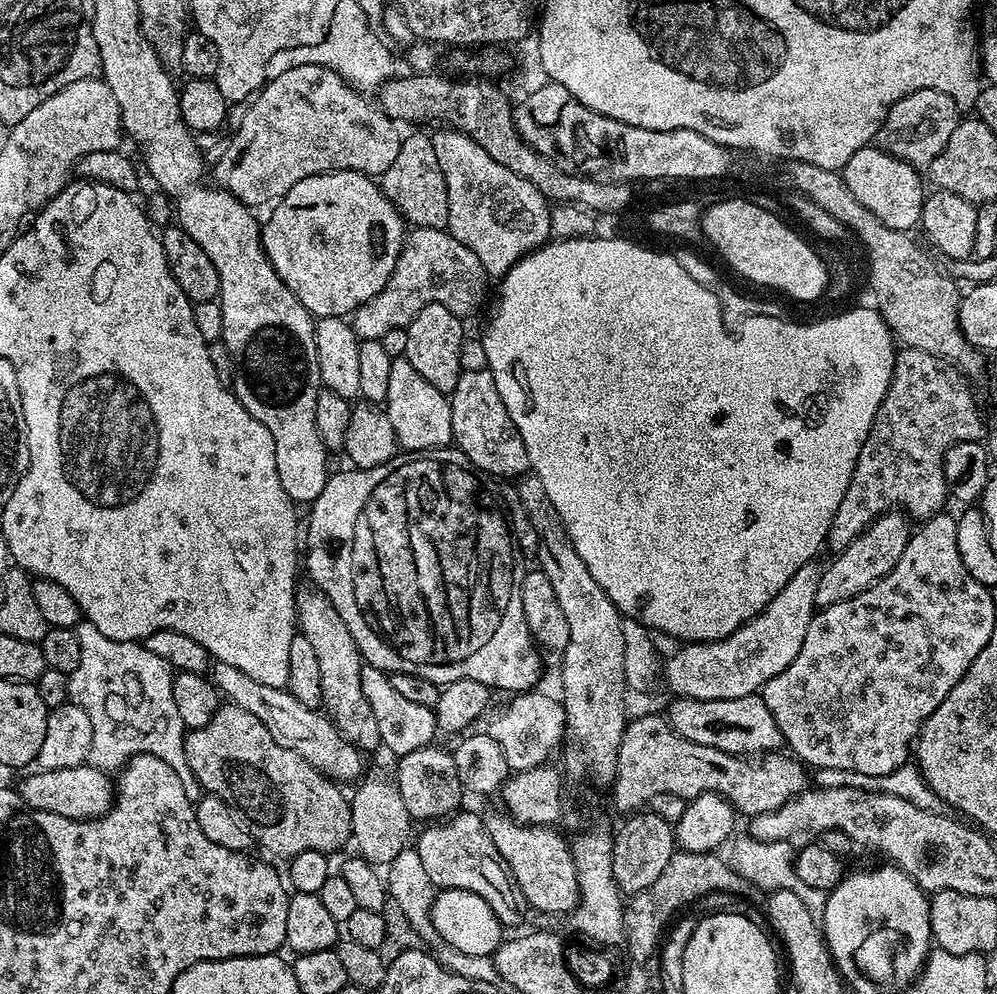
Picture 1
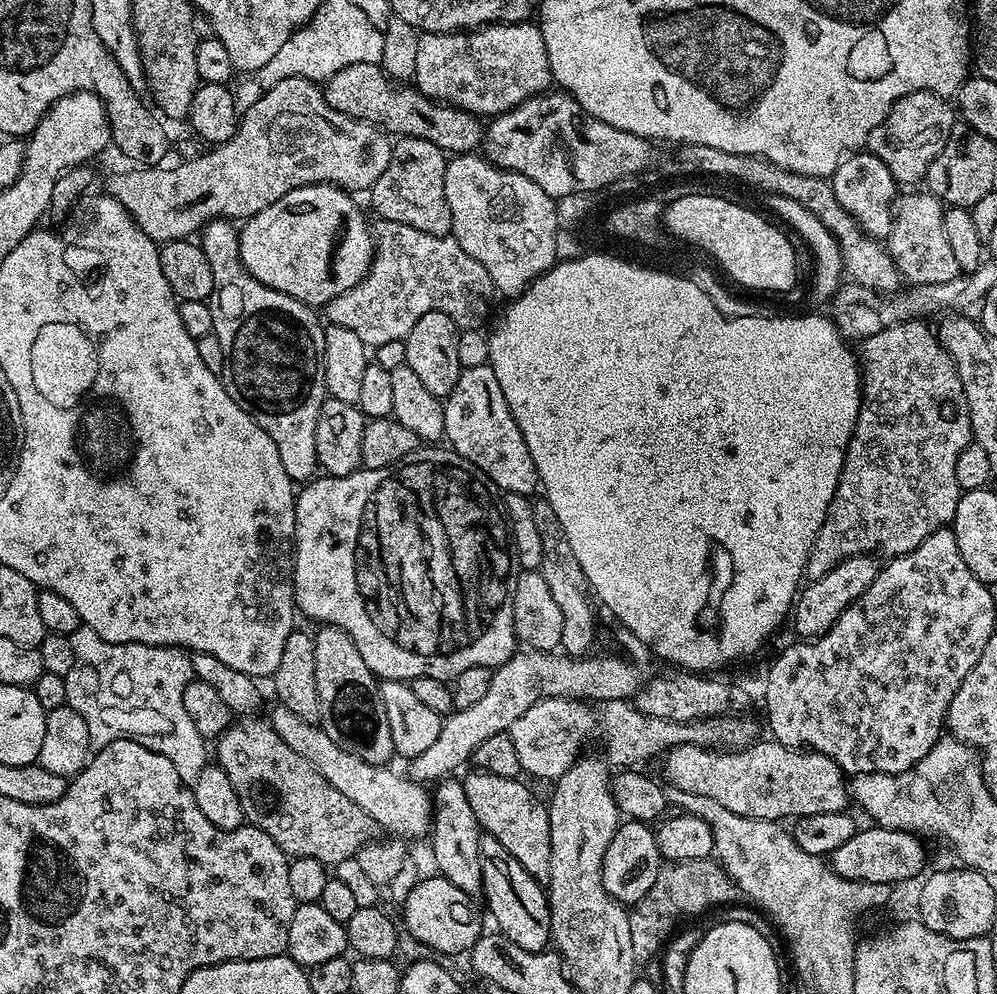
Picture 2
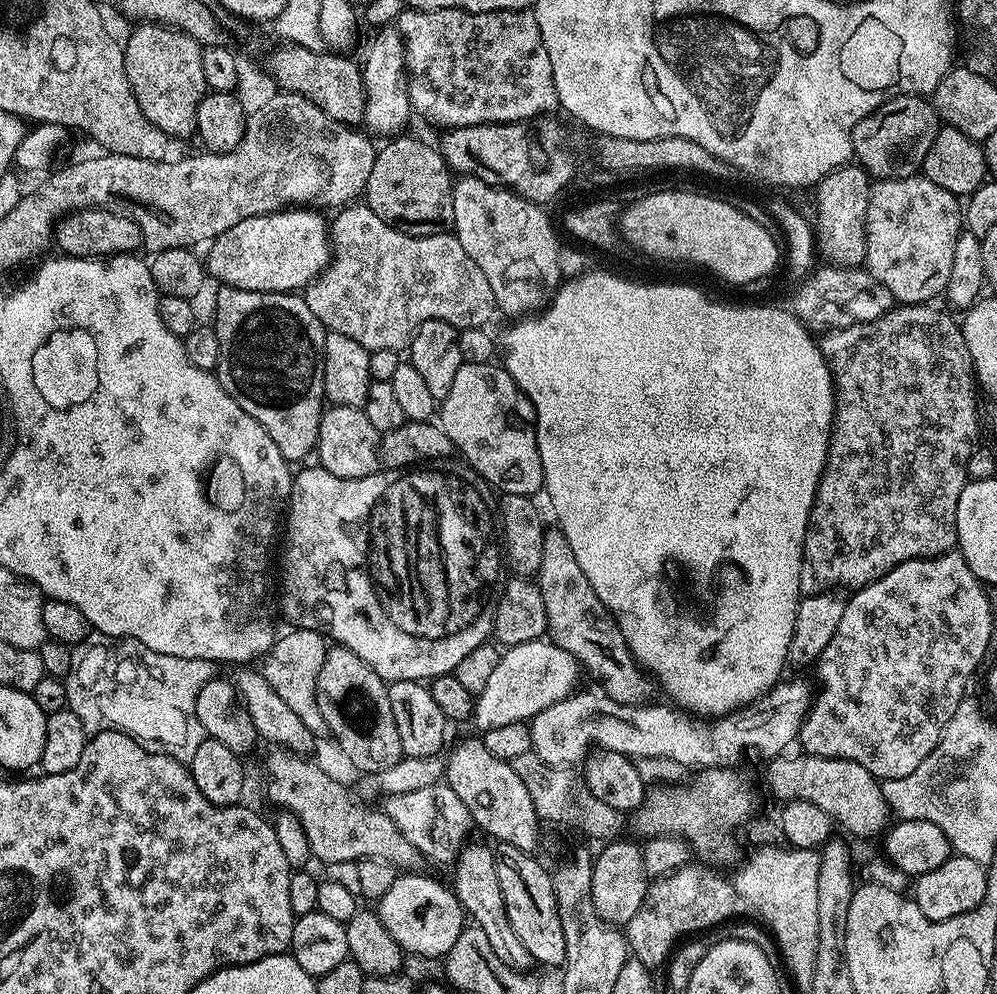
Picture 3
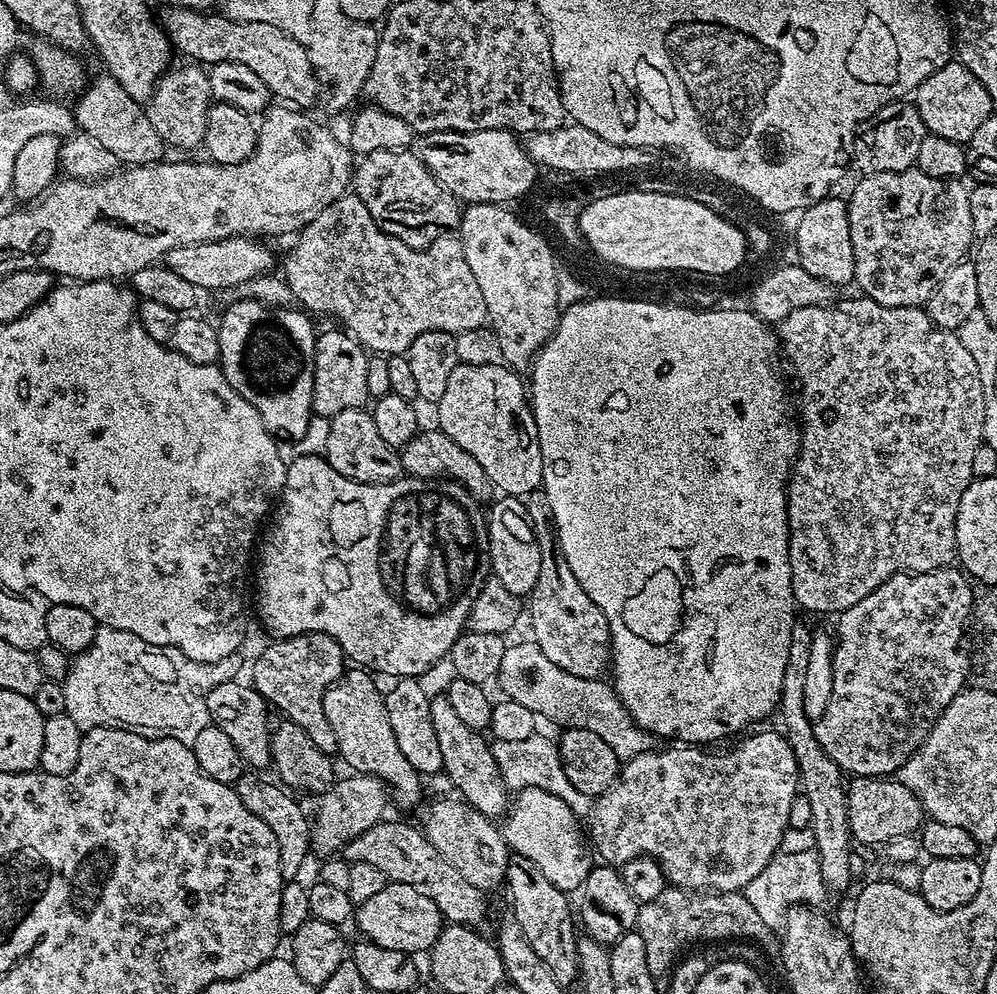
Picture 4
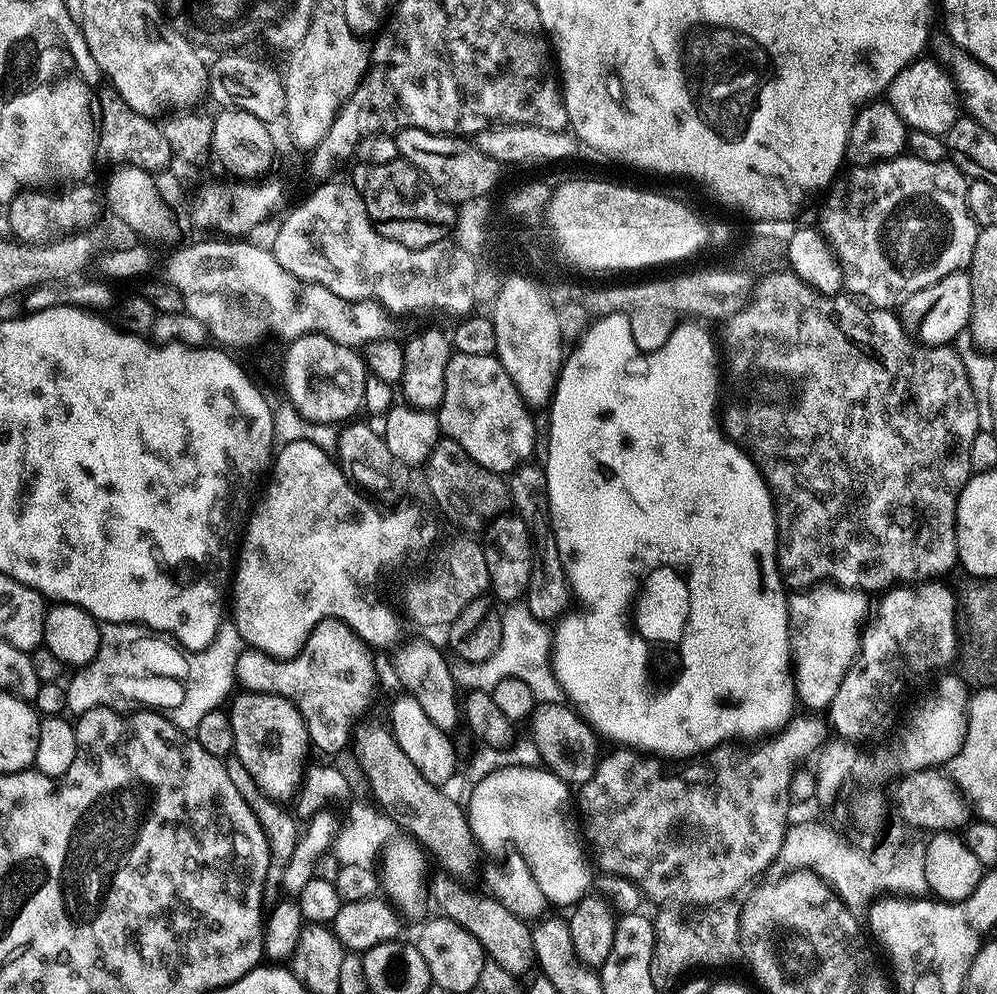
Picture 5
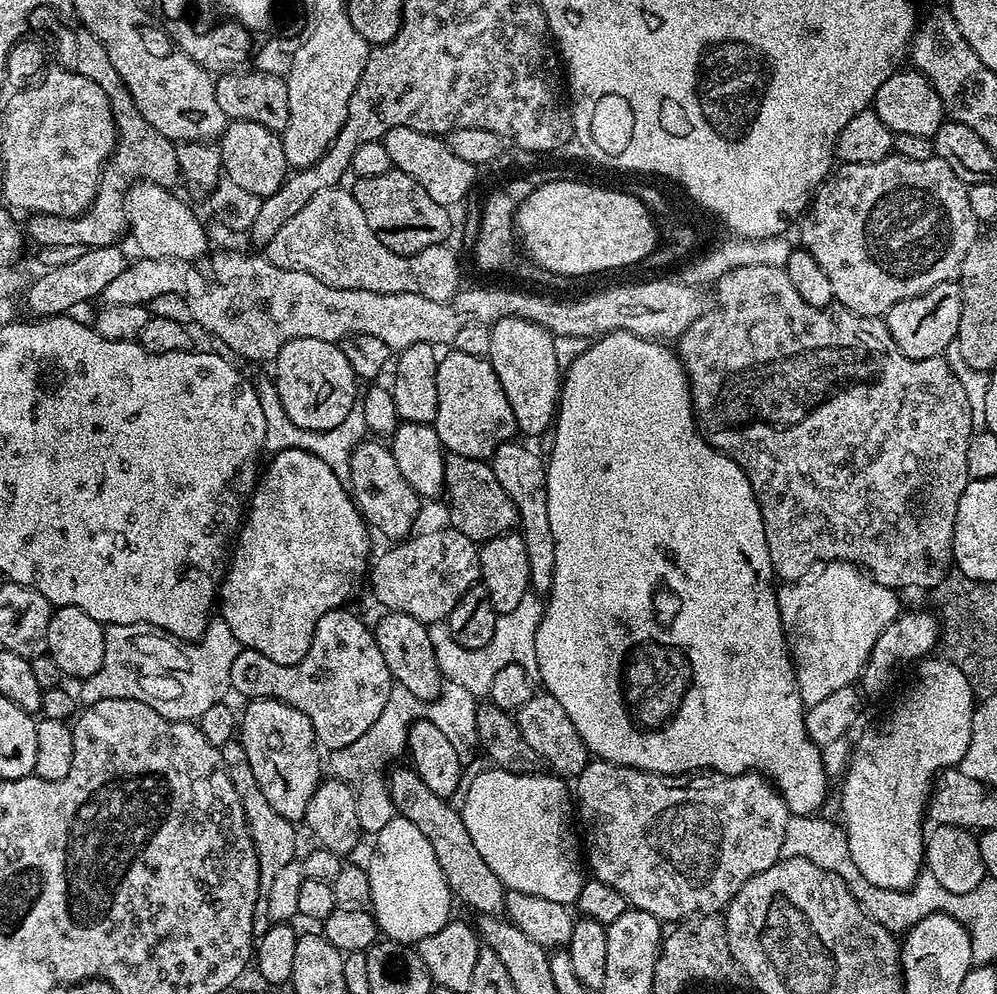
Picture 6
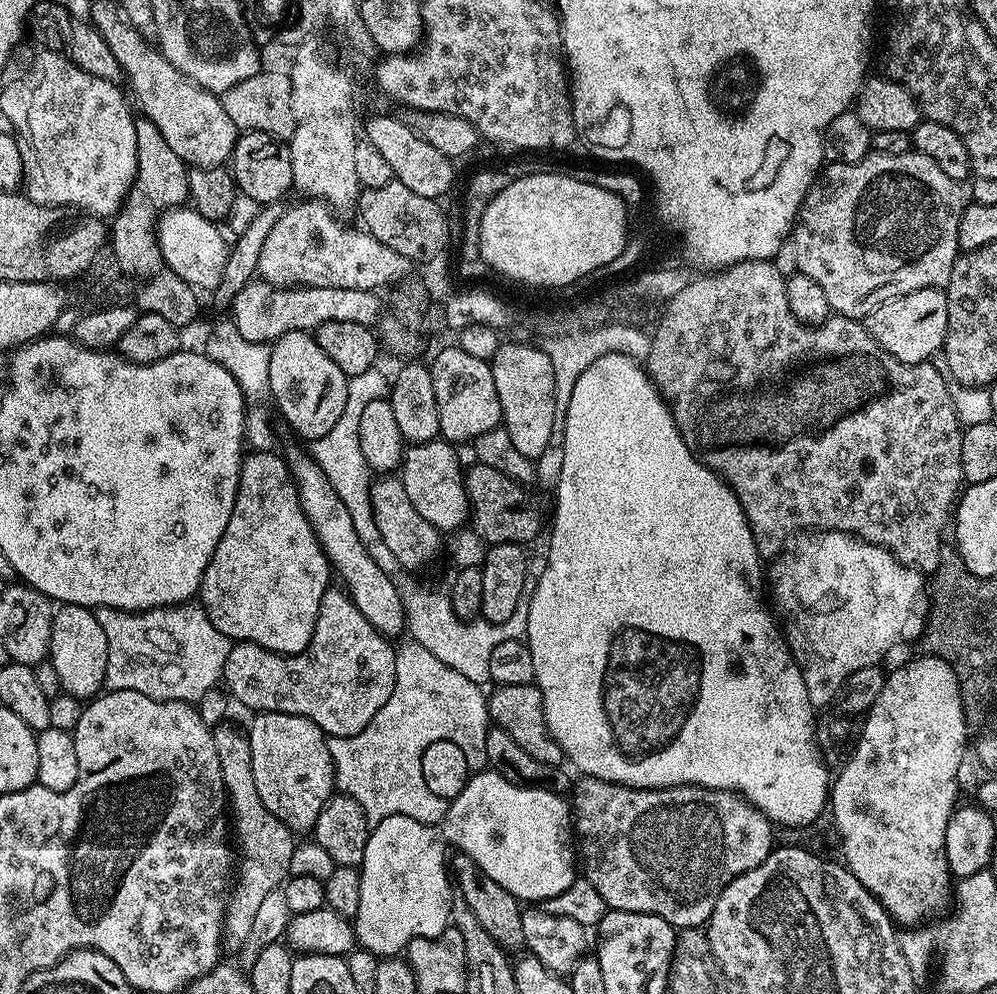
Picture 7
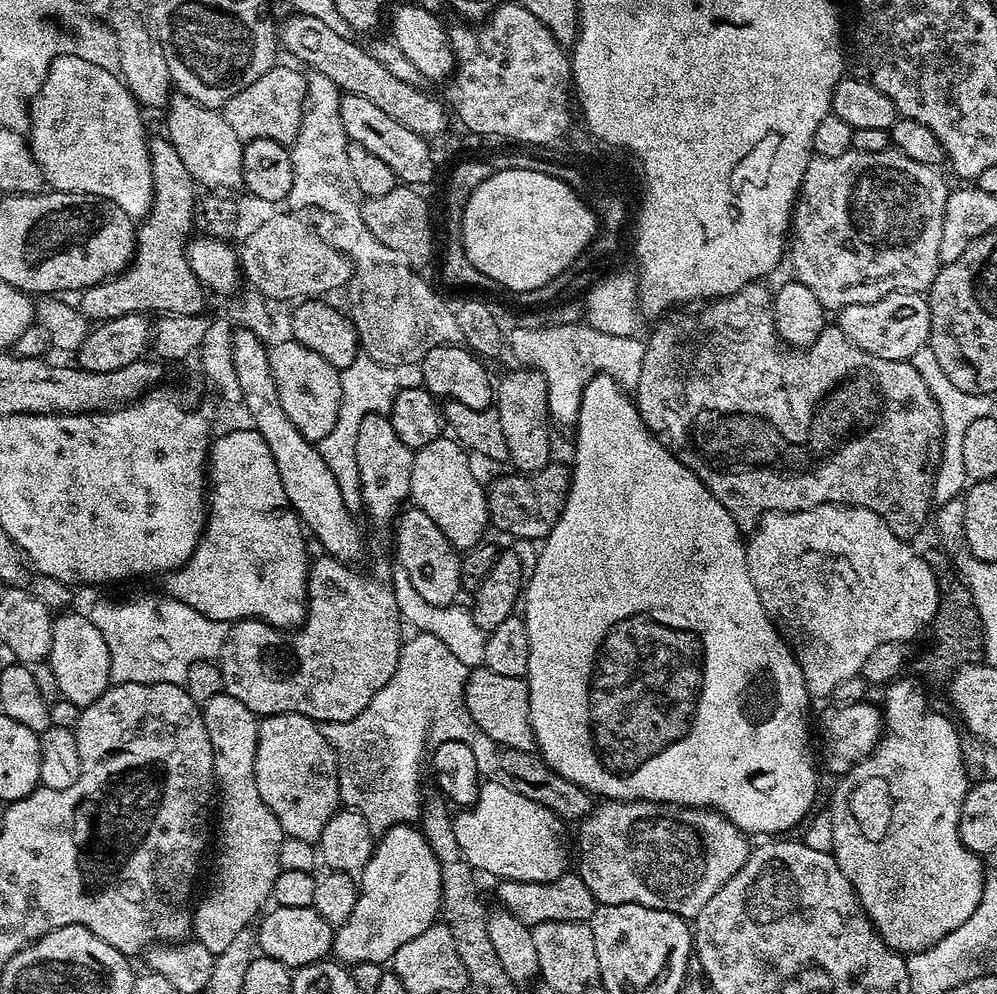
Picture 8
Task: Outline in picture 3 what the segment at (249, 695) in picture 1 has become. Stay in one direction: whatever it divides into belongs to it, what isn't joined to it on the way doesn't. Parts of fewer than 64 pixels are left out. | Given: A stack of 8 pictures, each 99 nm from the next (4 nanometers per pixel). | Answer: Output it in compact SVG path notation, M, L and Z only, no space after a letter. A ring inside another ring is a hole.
M446 782L426 786L422 790L410 790L410 794L385 795L383 799L382 811L388 815L390 822L394 822L394 826L406 838L406 842L410 842L410 846L420 851L425 861L433 860L436 864L451 865L469 839L468 831L473 831L474 825L470 810L466 810L462 798L458 798L458 794L454 794L454 790Z

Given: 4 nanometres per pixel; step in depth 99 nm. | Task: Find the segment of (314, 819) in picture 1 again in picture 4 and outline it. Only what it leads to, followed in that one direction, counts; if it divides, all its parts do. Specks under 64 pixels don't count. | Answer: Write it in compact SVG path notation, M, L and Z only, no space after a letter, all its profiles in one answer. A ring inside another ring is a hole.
M381 819L373 828L367 828L357 840L346 845L346 856L349 861L365 860L367 864L376 864L382 870L385 881L393 884L409 884L426 894L434 906L438 906L441 917L449 924L462 924L465 928L483 929L488 920L488 900L485 889L466 882L434 846L419 827L403 824L400 820Z

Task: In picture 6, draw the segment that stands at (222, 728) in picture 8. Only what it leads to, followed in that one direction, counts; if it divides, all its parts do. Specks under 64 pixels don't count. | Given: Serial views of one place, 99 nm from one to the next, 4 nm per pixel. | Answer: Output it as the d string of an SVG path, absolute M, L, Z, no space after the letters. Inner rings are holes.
M233 738L219 749L226 774L230 778L230 782L234 782L234 791L242 802L250 838L256 847L258 866L260 867L260 887L267 890L270 882L274 882L275 876L286 865L297 859L297 825L291 820L282 818L282 814L278 814L278 810L274 810L270 806L270 802L266 802L266 794L262 794L262 786L258 786L258 778L254 778L254 770L250 770L250 758L246 758L246 750L240 745L239 739Z

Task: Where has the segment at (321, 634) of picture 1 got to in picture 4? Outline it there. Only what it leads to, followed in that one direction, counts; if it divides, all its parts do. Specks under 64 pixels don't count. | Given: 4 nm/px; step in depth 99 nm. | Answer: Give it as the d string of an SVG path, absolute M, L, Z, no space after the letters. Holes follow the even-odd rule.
M345 671L343 677L324 695L326 718L330 726L334 726L339 755L344 755L353 773L376 776L384 781L390 789L391 803L396 803L400 808L412 808L420 800L421 773L406 762L398 746L398 738L394 738L394 726L390 726L390 718L386 715L384 692L376 689L367 671L359 671Z

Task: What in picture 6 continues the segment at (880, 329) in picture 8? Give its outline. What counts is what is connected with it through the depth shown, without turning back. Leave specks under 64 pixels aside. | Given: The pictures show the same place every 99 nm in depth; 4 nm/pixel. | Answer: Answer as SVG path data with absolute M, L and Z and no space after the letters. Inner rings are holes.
M959 283L939 284L909 300L898 302L886 314L886 323L898 350L906 358L921 360L944 356L953 347L962 318L962 294Z

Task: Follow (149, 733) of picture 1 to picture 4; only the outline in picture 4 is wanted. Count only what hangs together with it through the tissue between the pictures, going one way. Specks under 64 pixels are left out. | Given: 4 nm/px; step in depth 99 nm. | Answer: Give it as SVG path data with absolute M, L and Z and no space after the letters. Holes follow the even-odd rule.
M100 626L92 645L72 660L72 669L62 682L66 694L64 712L74 718L81 730L115 722L120 726L163 730L188 742L198 738L198 733L210 723L207 696L214 686L237 675L234 661L229 658L217 664L194 662L176 648L157 648L129 632Z

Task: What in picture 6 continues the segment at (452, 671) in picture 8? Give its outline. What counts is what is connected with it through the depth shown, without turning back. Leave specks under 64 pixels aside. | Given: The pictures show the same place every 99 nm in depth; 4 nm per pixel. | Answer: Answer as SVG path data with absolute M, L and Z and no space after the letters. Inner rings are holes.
M395 683L390 692L390 698L382 709L382 714L378 714L378 719L374 721L374 726L370 726L370 730L366 730L366 734L362 734L362 738L358 738L358 742L350 742L350 746L333 748L327 753L326 764L327 767L328 764L332 767L331 775L344 784L348 784L352 793L356 795L358 822L365 833L375 834L380 832L382 826L386 826L386 822L390 822L393 816L397 815L397 810L392 805L392 795L388 792L388 777L390 775L390 766L395 765L399 761L396 759L400 755L405 755L410 726L423 716L430 722L434 722L446 734L446 738L453 743L454 750L458 752L459 761L466 767L478 758L480 752L477 722L478 708L478 698L462 688L462 686L447 683L441 687L441 692L435 700L425 704L425 701L418 699L410 690L407 690L401 684Z

